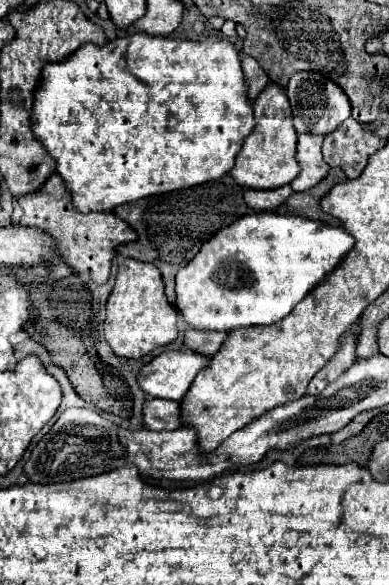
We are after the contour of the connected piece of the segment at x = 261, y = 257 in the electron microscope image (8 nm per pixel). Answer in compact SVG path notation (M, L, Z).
M254 212L242 216L238 222L222 228L214 238L206 240L198 254L178 270L176 274L176 308L182 320L194 330L236 330L244 326L264 326L276 324L286 318L292 308L332 272L344 254L354 246L354 240L338 226L326 226L316 220L274 214L274 212Z

